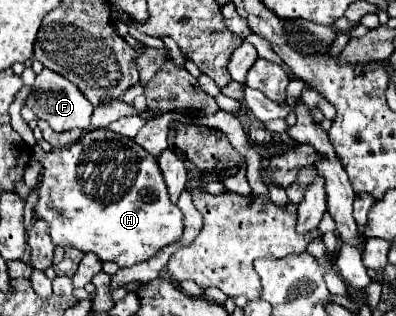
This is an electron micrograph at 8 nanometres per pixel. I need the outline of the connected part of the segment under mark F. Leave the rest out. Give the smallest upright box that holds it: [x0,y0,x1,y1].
[26,68,94,132]

